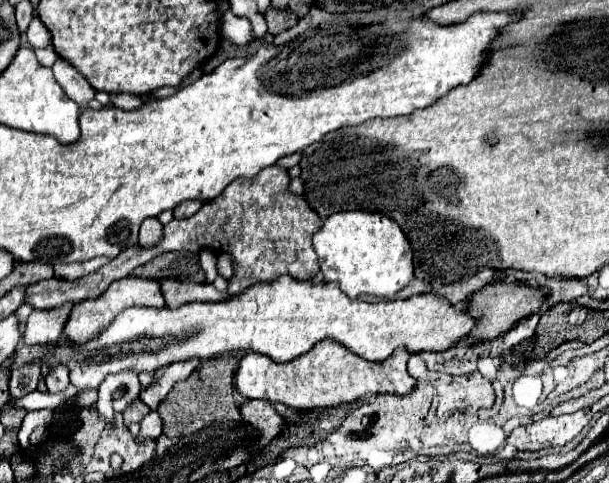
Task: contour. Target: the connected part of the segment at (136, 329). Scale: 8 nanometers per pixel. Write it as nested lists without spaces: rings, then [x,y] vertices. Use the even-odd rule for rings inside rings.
[[[281,276],[275,282],[267,284],[255,284],[249,286],[243,294],[231,296],[223,302],[191,302],[183,304],[175,310],[171,308],[129,308],[123,314],[119,314],[105,330],[89,338],[85,344],[79,346],[55,346],[51,352],[47,352],[43,358],[35,360],[41,368],[53,368],[57,362],[65,364],[69,368],[69,380],[77,390],[91,390],[99,388],[107,374],[119,374],[119,372],[147,372],[147,374],[159,374],[161,368],[167,368],[175,362],[187,362],[187,360],[211,360],[221,354],[243,350],[243,352],[257,352],[273,358],[275,362],[291,362],[303,354],[307,354],[315,344],[323,340],[333,340],[353,354],[369,360],[369,362],[381,362],[387,356],[393,354],[397,348],[407,348],[411,354],[417,352],[441,352],[459,342],[469,334],[469,330],[475,326],[475,320],[463,314],[463,310],[457,310],[453,304],[435,298],[431,294],[411,296],[407,300],[381,300],[375,304],[351,300],[347,298],[339,286],[331,286],[325,282],[311,284],[311,282],[299,282],[291,276]]]

